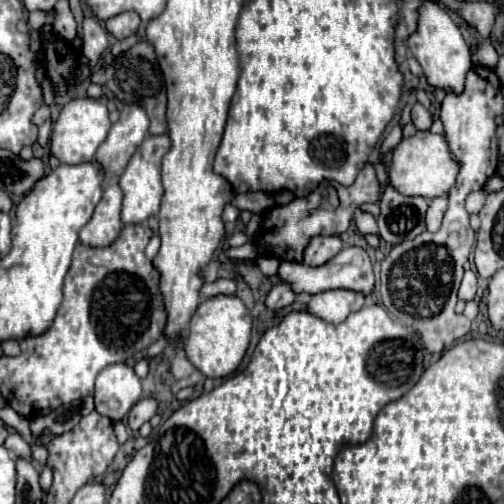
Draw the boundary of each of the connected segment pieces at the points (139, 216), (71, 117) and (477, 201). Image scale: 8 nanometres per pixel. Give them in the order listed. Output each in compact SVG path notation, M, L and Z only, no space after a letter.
M167 134L163 136L147 136L143 144L137 148L133 158L129 160L125 172L119 178L119 186L123 190L123 210L121 210L121 220L125 224L141 224L149 216L155 216L159 212L159 202L163 196L163 186L161 186L161 158L169 150L171 140Z
M75 98L63 106L53 132L51 132L51 154L57 156L63 164L81 164L91 162L99 144L107 138L111 128L109 110L105 104L93 98Z
M477 190L477 192L471 192L469 196L467 196L467 212L469 214L479 214L479 210L483 208L483 204L485 204L485 192L483 190Z

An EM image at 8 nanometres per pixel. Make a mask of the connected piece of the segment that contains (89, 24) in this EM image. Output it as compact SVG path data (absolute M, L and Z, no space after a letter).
M85 18L83 22L83 54L89 58L89 66L93 68L107 48L107 30L95 20Z

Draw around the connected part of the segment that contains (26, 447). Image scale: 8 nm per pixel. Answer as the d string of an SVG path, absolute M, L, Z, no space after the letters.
M13 432L13 434L9 434L9 438L5 440L5 446L7 446L7 450L11 450L15 456L19 456L19 458L25 458L25 460L33 460L33 456L31 456L31 444L27 444L23 438L21 438L21 434L17 434L17 432Z

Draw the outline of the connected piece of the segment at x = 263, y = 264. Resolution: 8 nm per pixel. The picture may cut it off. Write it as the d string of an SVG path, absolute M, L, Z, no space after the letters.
M257 258L257 266L261 268L261 272L269 278L275 278L277 274L277 266L279 266L279 260L277 258Z

